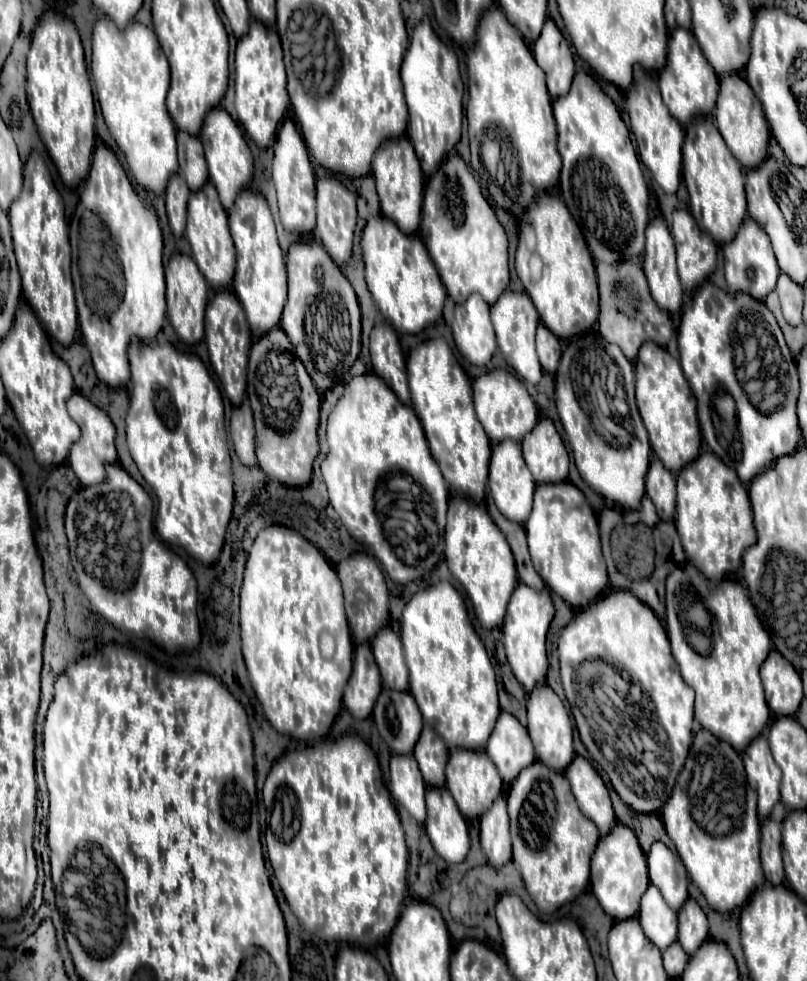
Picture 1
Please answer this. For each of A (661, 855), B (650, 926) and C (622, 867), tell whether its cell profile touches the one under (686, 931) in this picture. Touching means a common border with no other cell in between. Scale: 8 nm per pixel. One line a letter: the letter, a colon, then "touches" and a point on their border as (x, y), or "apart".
A: touches (682, 905)
B: touches (676, 926)
C: apart

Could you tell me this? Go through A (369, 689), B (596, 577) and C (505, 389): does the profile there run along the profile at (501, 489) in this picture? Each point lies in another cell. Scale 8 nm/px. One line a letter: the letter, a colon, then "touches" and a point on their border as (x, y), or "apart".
A: apart
B: touches (532, 505)
C: touches (506, 439)

